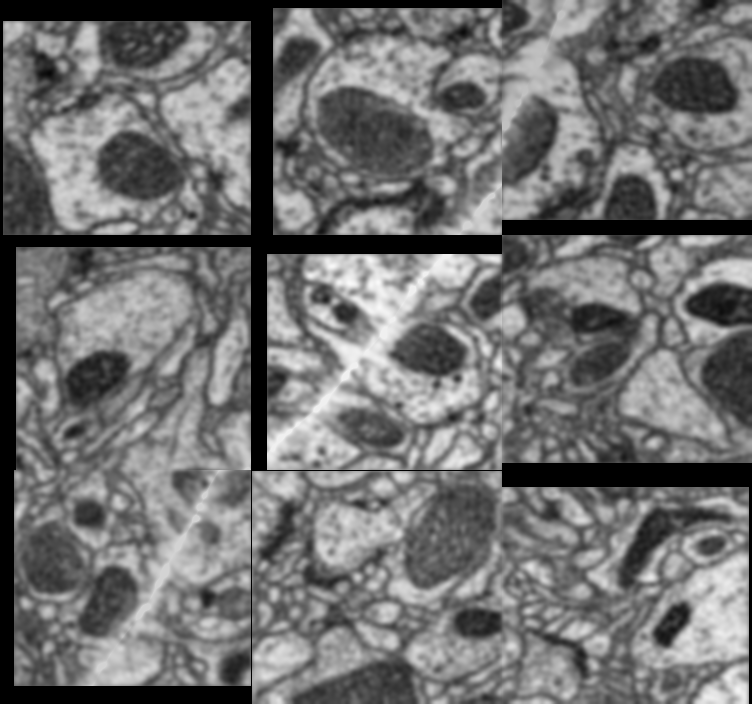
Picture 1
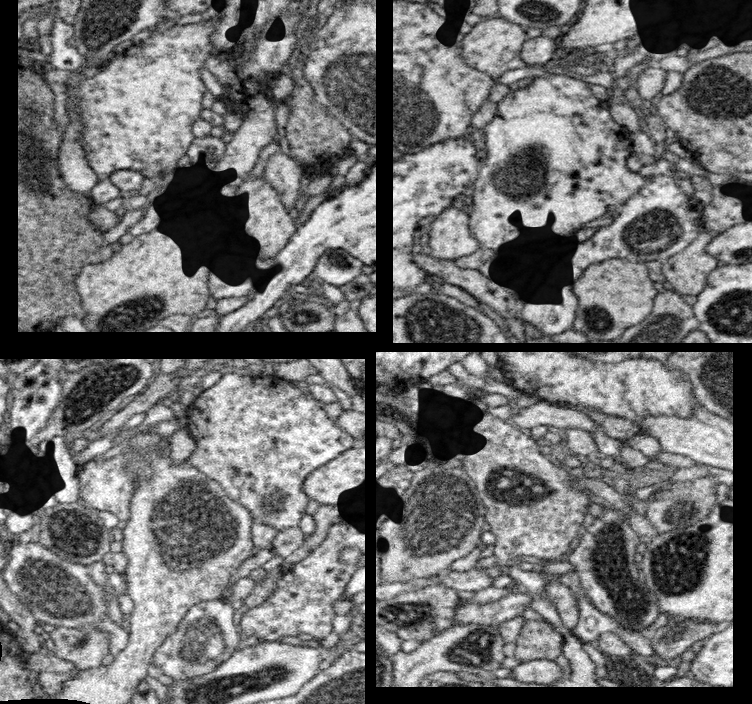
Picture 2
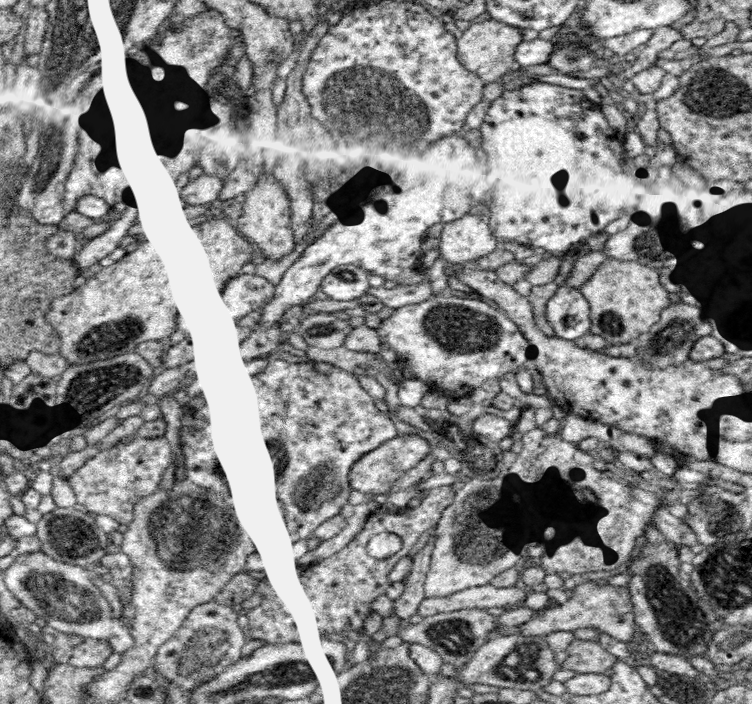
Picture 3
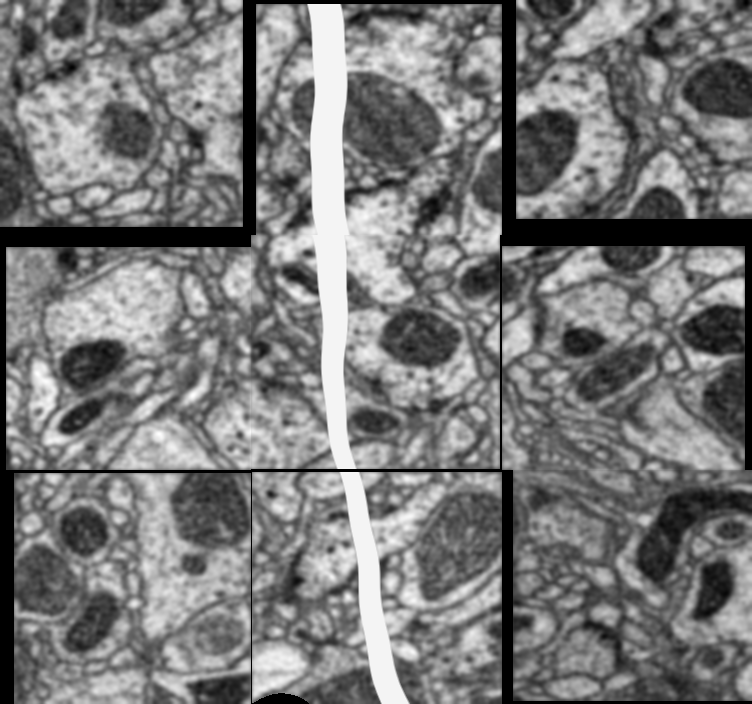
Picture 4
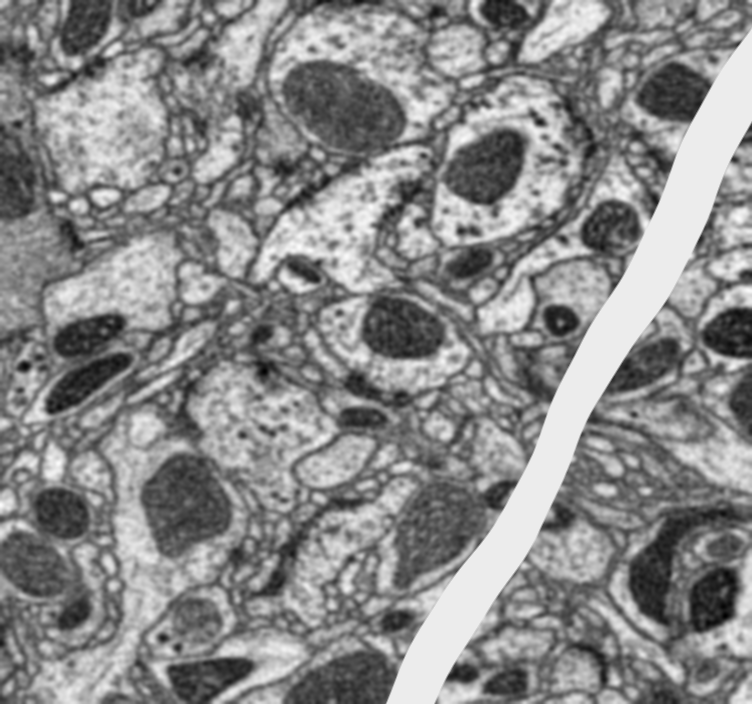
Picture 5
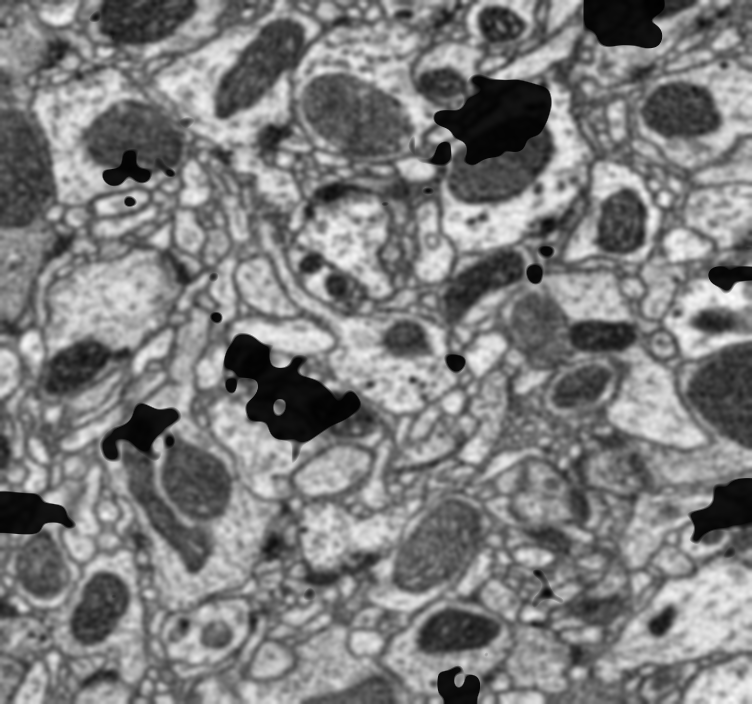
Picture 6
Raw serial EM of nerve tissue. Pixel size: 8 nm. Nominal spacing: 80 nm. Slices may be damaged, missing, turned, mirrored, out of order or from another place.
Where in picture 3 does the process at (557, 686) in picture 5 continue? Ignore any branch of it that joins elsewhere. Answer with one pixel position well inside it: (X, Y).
(584, 657)

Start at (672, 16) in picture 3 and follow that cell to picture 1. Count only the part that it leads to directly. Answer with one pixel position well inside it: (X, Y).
(585, 1)

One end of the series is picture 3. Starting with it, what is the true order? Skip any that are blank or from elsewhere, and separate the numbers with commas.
3, 2, 5, 4, 1, 6

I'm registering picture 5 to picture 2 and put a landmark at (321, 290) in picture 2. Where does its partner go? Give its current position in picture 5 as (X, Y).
(285, 301)

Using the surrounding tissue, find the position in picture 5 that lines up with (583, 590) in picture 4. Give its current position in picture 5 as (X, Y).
(573, 609)

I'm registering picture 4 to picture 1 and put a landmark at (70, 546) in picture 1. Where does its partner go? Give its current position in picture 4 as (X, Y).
(58, 563)

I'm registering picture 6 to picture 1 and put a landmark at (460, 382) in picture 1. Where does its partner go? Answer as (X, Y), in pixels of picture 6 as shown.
(439, 371)

